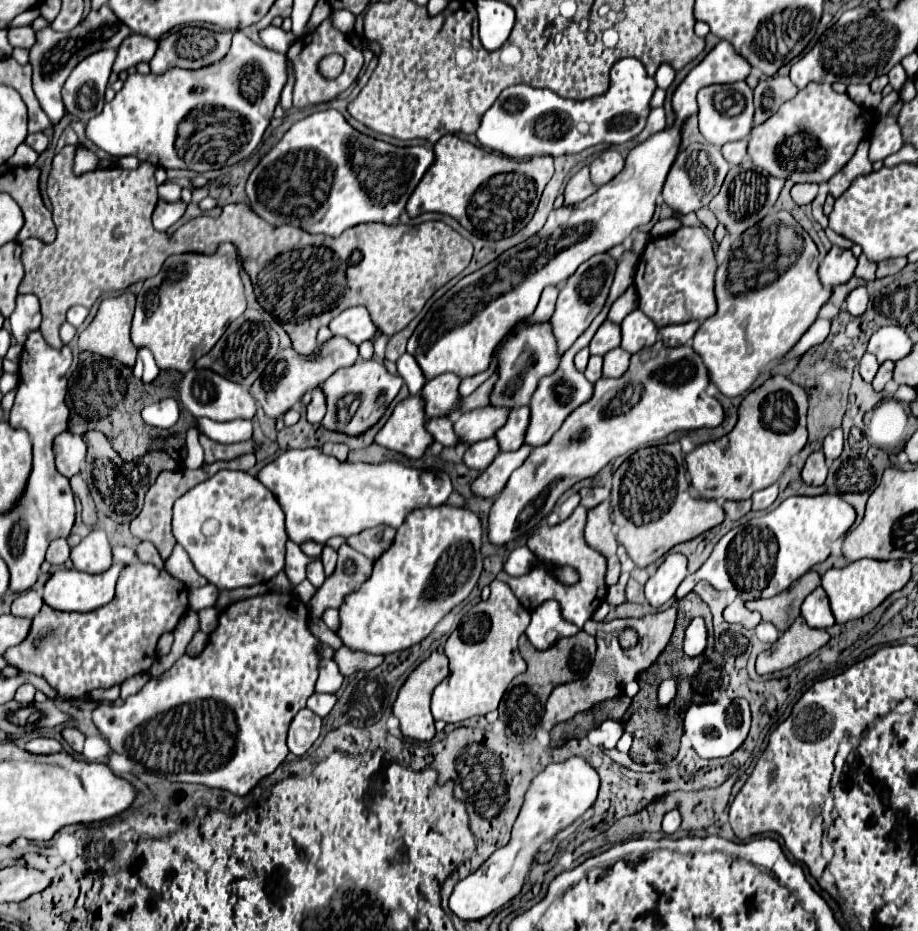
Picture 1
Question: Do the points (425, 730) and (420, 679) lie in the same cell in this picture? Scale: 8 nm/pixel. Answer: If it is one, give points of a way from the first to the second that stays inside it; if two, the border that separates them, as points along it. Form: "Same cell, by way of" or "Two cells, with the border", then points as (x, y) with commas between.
Same cell, by way of (408, 706)

